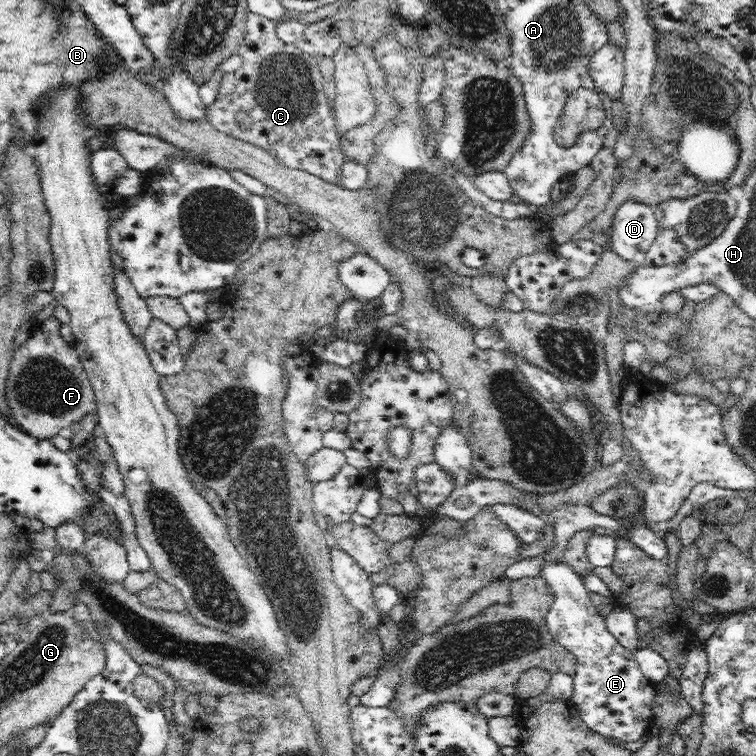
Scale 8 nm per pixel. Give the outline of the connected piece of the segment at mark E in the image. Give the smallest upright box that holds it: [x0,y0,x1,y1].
[539,560,656,742]

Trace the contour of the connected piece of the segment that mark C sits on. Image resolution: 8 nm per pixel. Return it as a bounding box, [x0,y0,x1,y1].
[205,11,346,185]

